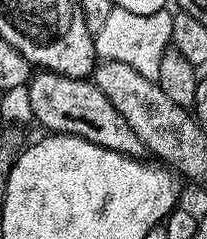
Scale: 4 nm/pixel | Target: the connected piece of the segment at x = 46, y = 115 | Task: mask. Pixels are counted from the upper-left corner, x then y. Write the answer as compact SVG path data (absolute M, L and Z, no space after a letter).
M37 71L26 85L28 92L28 108L32 116L48 128L52 134L67 134L77 136L83 140L94 142L106 150L121 152L124 156L139 157L142 145L138 134L130 130L130 122L114 110L113 103L109 102L106 94L98 90L98 86L91 79L75 80L57 72Z

